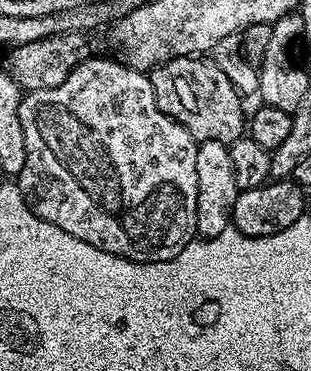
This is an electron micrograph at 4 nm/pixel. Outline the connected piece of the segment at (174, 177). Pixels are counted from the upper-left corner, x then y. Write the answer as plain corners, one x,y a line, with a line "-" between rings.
86,59
68,75
66,82
62,82
62,86
58,86
54,90
29,92
21,99
20,121
22,122
22,134
26,138
26,162
18,177
18,187
24,196
24,201
34,214
38,214
38,218
66,230
66,234
74,234
74,238
82,238
82,242
90,242
90,246
98,246
98,250
118,254
125,262
133,264
171,262
197,235
198,170
196,169
196,146
198,141
177,120
172,120
158,106
158,102
154,98
154,86
145,73
128,67
119,59
111,59

